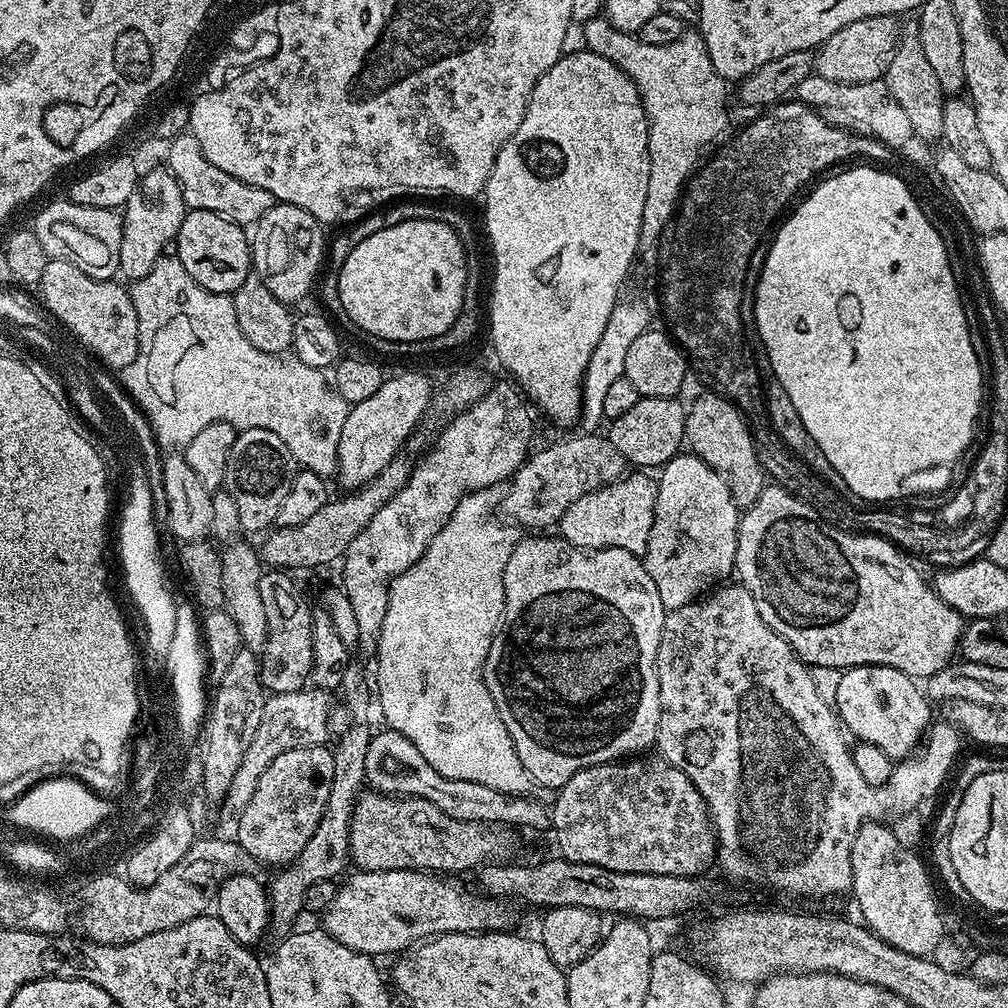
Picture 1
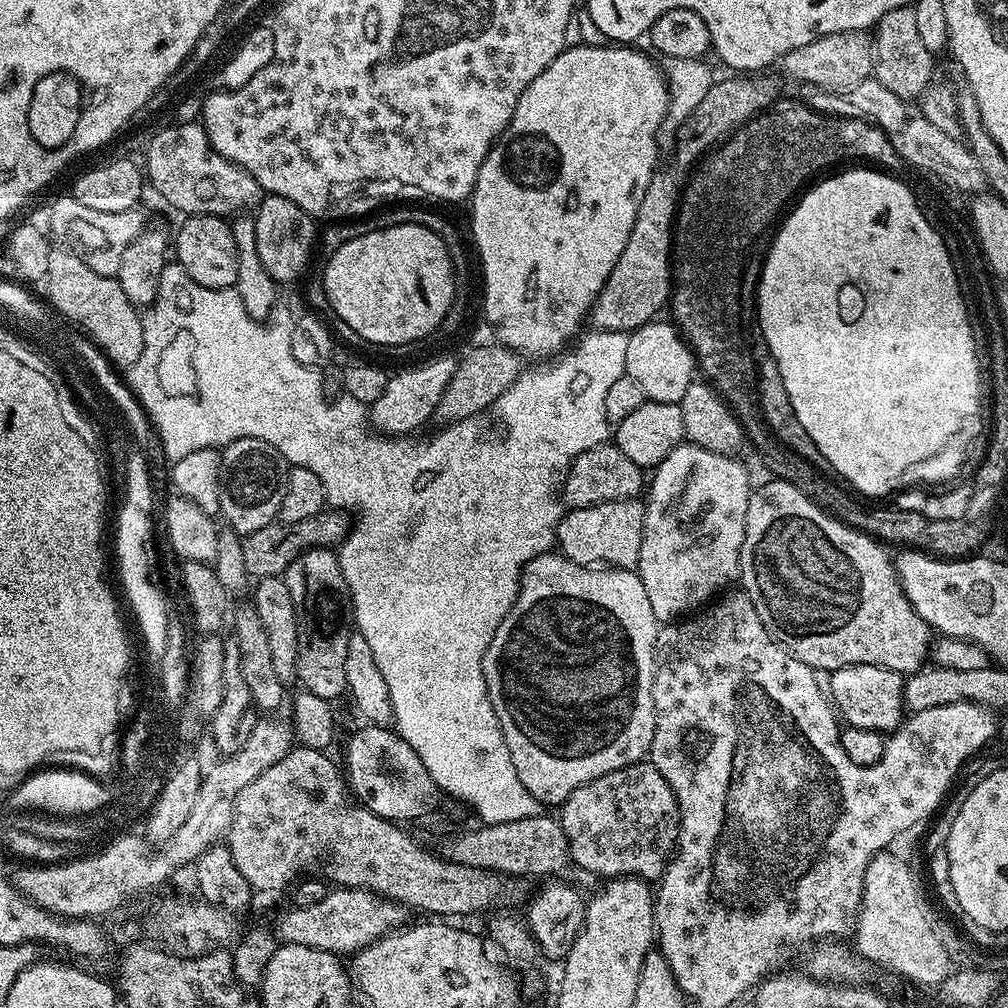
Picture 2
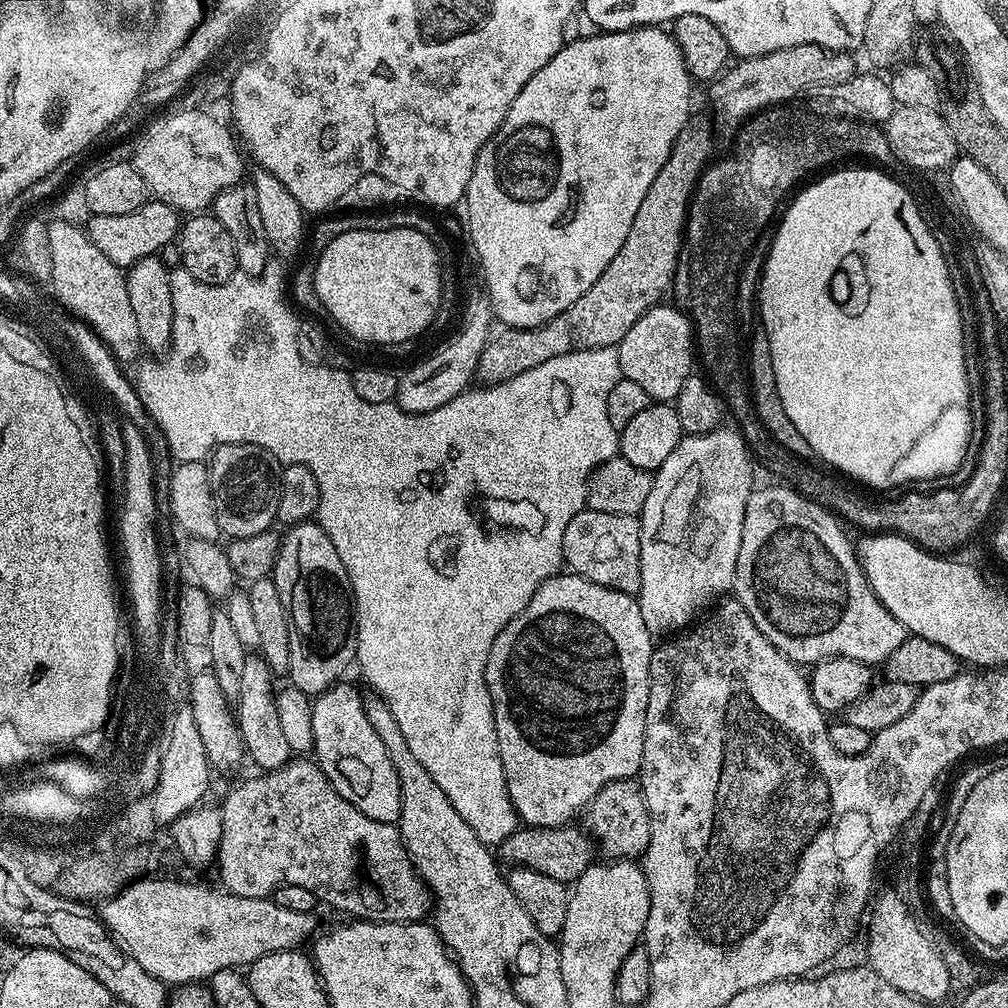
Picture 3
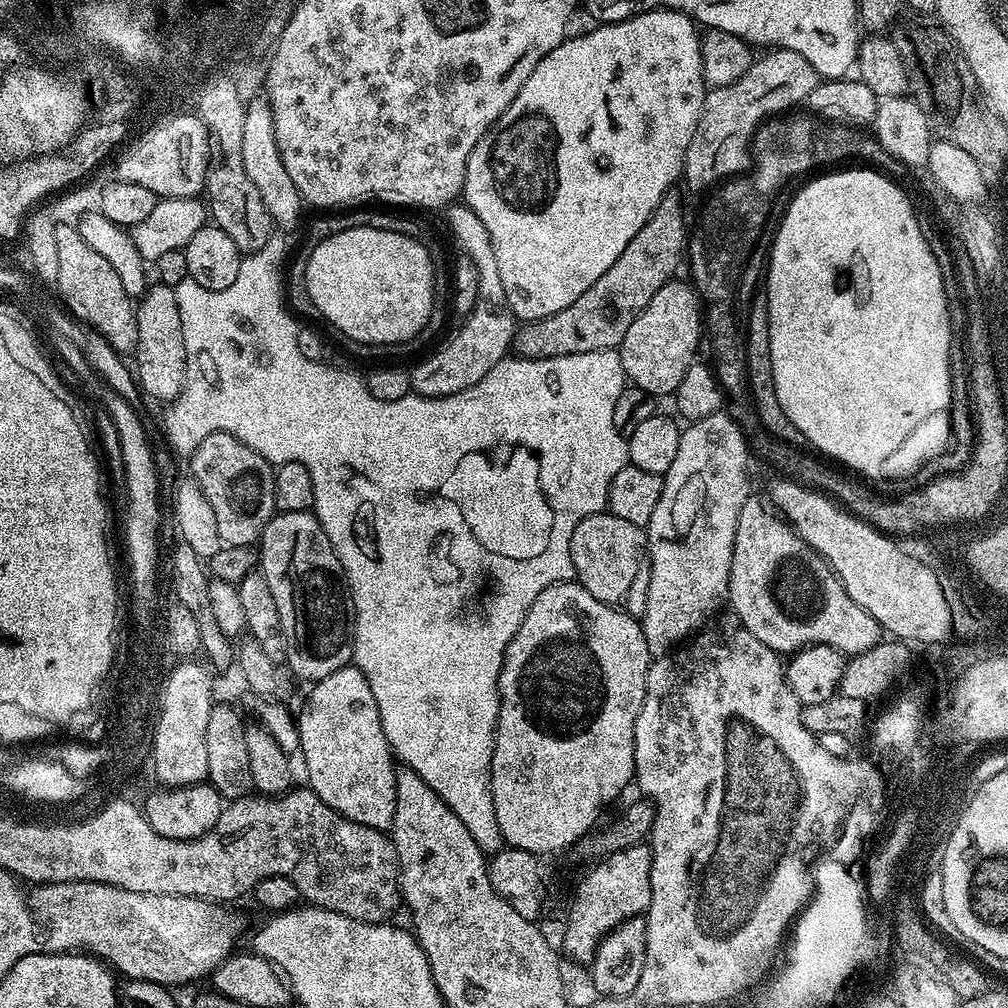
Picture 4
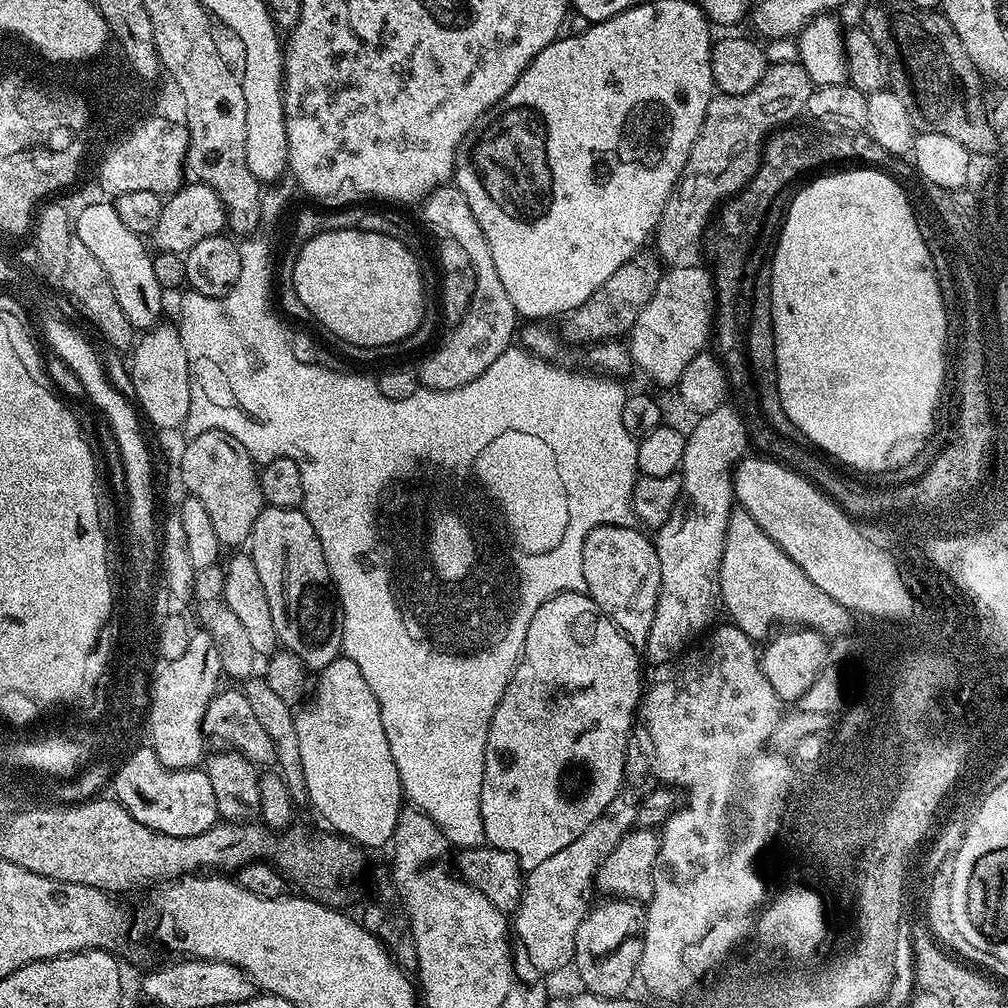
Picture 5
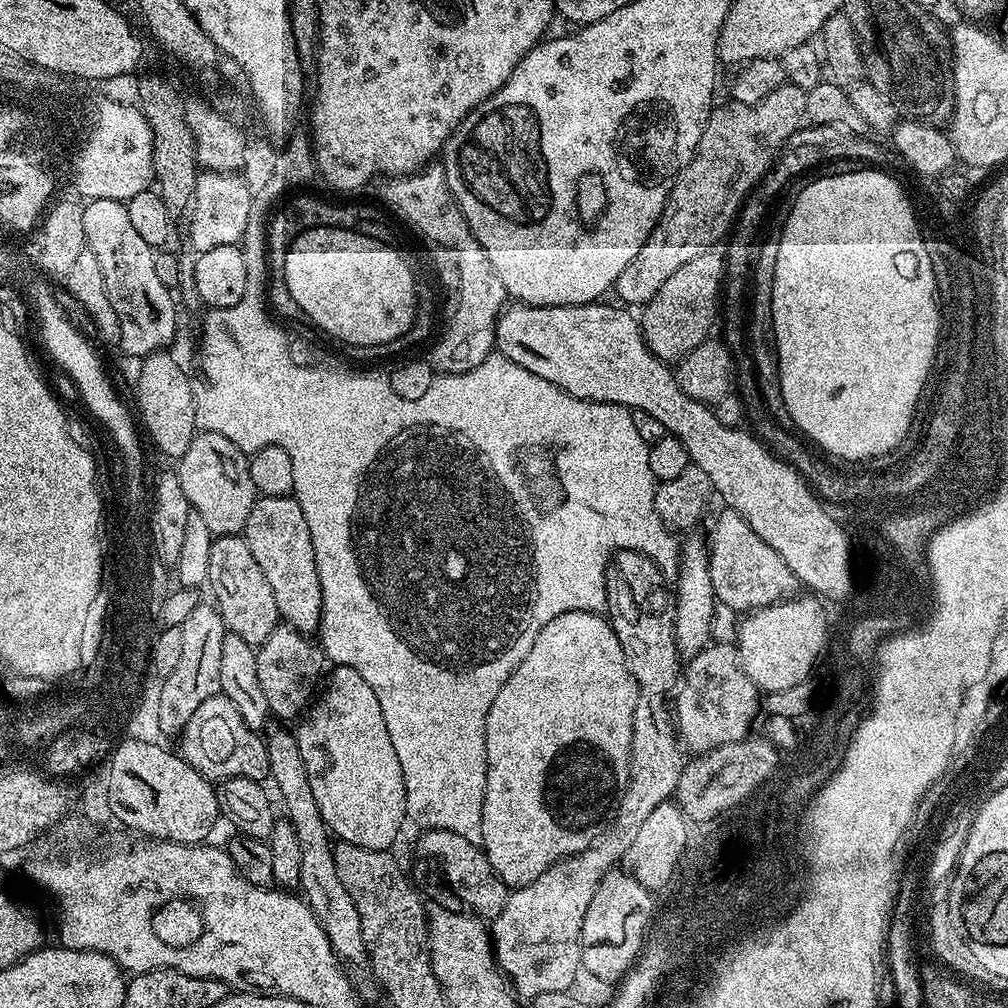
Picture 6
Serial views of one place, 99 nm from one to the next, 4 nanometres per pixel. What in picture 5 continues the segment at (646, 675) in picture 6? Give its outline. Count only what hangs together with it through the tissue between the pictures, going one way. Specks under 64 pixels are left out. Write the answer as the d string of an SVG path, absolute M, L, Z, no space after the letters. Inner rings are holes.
M599 524L586 534L586 542L582 546L582 578L586 595L615 622L618 630L638 650L647 645L660 597L656 545L643 534L636 526ZM631 786L625 787L606 806L603 814L589 826L566 850L558 850L546 862L538 862L527 873L524 893L514 913L514 936L524 943L528 960L540 972L556 972L564 963L569 963L576 946L576 931L588 915L588 899L594 893L594 877L605 858L622 842L627 832L637 827L636 808L641 802L641 793Z

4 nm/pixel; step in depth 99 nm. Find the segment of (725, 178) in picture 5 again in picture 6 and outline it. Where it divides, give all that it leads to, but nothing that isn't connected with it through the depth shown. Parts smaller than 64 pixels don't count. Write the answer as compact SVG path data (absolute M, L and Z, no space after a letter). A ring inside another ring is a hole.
M787 82L757 104L727 103L721 108L713 107L692 161L680 171L670 190L660 221L634 262L616 279L614 292L625 300L621 300L625 305L650 303L683 263L715 249L715 244L731 233L749 192L776 163L780 149L806 120L806 94Z

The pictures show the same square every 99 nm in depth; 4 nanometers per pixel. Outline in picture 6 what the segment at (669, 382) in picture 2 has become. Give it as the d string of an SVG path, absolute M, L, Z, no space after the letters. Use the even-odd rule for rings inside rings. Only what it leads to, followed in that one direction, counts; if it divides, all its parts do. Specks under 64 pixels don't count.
M709 250L682 264L681 269L658 290L651 302L643 307L643 314L640 314L644 341L654 355L667 364L674 364L709 337L709 330L720 312L724 281L725 259L719 253Z

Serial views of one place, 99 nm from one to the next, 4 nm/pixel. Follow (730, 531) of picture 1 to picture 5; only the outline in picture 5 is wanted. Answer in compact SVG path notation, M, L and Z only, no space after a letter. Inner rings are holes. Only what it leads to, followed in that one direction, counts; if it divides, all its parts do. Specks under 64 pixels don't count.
M725 402L717 410L703 413L697 420L684 443L680 499L668 521L654 532L660 567L660 597L646 645L653 665L675 660L713 623L716 608L718 612L722 604L720 563L728 519L734 507L734 469L743 459L749 439L744 421L731 403Z

